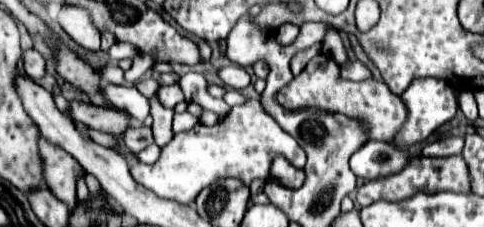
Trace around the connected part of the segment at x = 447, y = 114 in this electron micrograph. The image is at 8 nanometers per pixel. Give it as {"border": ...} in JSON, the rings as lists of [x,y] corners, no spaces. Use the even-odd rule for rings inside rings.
{"border":[[[422,78],[418,82],[412,82],[408,86],[408,90],[402,94],[402,100],[408,108],[408,122],[400,130],[400,134],[394,138],[394,142],[398,146],[410,146],[410,144],[416,144],[416,142],[428,138],[436,128],[440,128],[444,122],[452,120],[458,110],[454,90],[446,82],[440,82],[438,78]]]}

